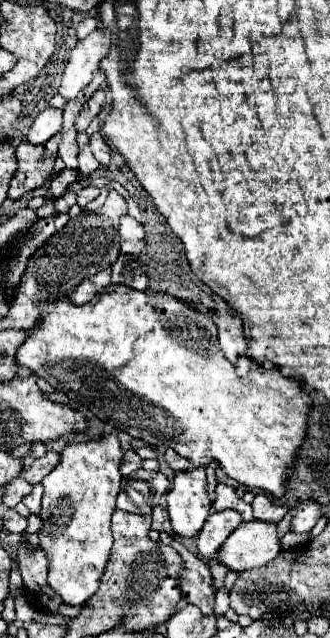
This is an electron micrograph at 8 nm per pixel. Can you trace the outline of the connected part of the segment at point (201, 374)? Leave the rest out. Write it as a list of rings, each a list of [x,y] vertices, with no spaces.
[[[109,285],[107,291],[97,293],[97,299],[85,305],[75,305],[69,297],[57,297],[37,301],[35,307],[39,309],[39,321],[17,349],[17,365],[49,381],[57,391],[65,391],[71,401],[93,411],[97,419],[151,447],[171,447],[187,457],[193,467],[205,467],[215,459],[241,485],[263,489],[275,497],[283,495],[285,475],[305,437],[311,407],[309,395],[293,377],[283,377],[279,369],[261,371],[261,367],[251,369],[247,377],[239,377],[235,365],[219,349],[213,321],[167,293],[147,295],[127,285]]]

